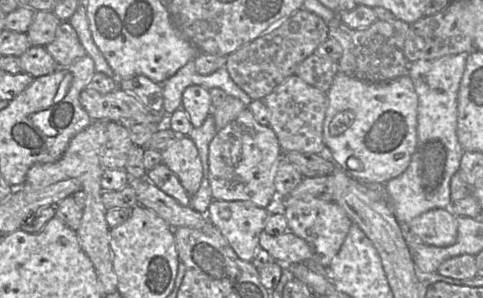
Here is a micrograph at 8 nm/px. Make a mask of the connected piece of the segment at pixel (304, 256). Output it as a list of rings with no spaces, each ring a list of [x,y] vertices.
[[[289,230],[278,236],[262,231],[259,236],[259,245],[283,266],[307,262],[313,258],[309,244]]]

